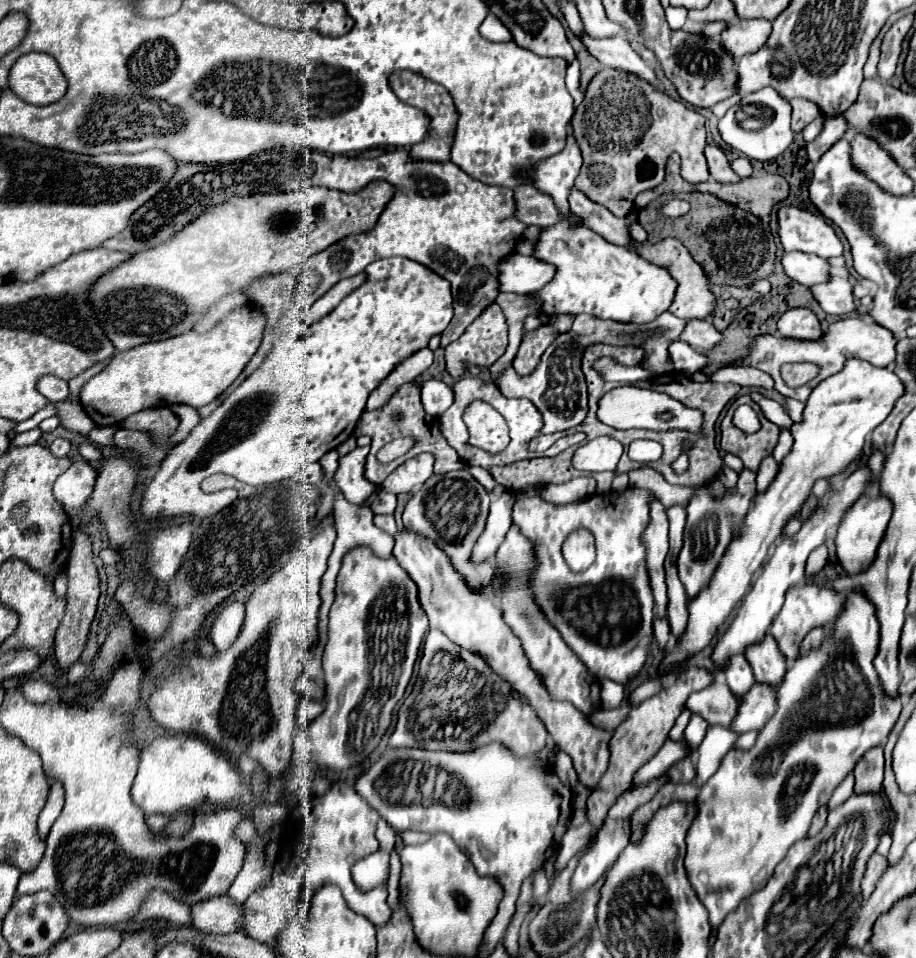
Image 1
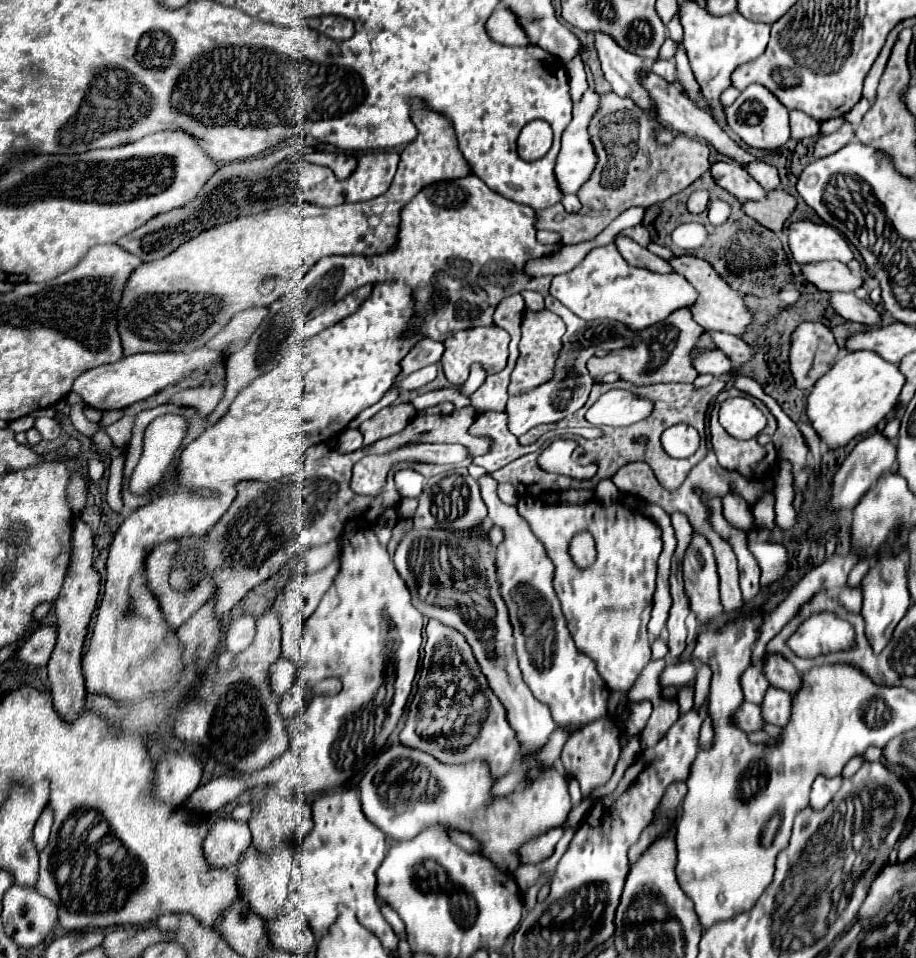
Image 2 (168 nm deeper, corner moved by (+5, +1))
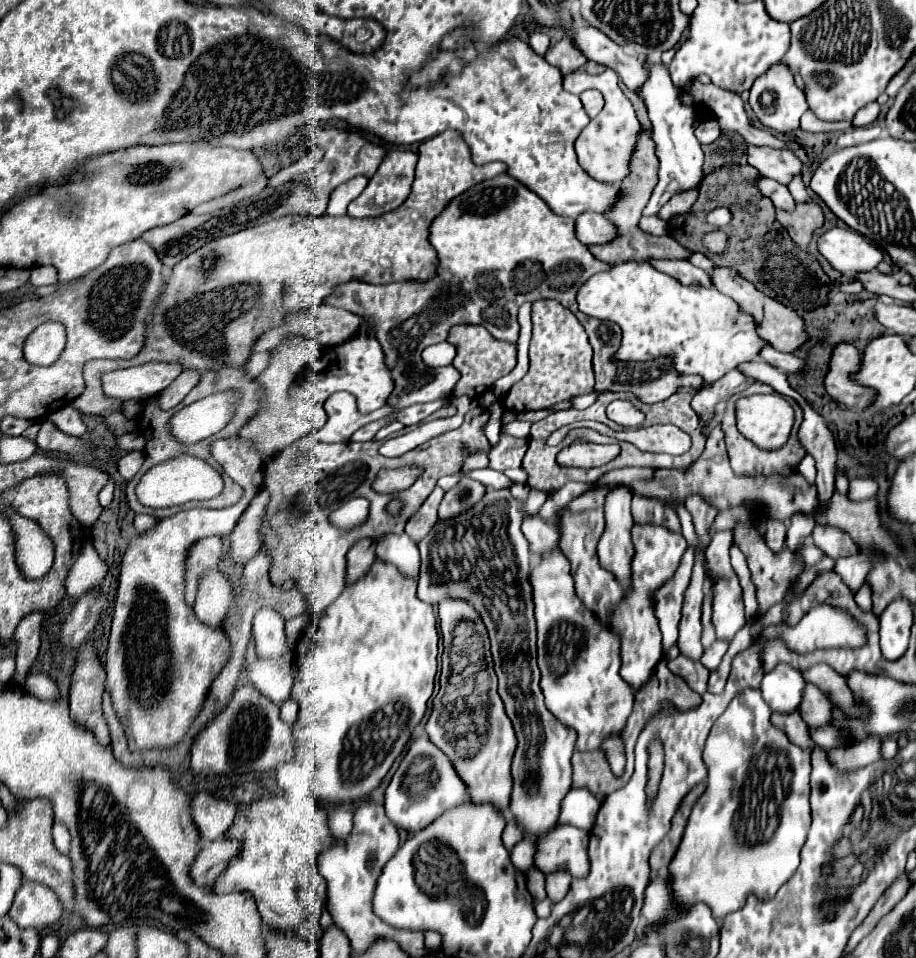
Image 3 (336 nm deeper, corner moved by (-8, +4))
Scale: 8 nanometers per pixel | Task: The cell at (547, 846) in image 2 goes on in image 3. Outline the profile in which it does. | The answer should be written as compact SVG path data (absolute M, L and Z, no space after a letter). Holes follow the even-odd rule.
M528 834L528 836L524 836L516 846L514 846L514 850L512 850L512 864L520 870L520 872L528 872L530 868L532 868L532 854L534 854L534 842L536 840L536 836L532 836L532 834Z

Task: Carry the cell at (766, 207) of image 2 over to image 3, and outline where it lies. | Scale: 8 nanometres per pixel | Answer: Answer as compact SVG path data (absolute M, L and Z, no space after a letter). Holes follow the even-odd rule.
M798 204L796 212L778 212L776 216L780 224L788 230L790 238L800 246L806 248L818 228L824 224L824 214L818 204Z

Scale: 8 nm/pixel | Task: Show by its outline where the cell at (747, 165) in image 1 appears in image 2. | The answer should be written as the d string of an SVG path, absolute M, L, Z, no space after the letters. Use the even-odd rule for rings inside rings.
M753 161L749 165L743 165L743 169L759 183L765 187L765 191L771 191L771 189L777 189L779 187L779 175L777 175L777 169L763 163L763 161Z

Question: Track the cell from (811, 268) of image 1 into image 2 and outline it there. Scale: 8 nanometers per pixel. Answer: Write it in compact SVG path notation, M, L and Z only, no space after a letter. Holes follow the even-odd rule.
M821 261L821 263L803 263L799 265L803 277L821 291L853 291L863 281L855 277L845 263L839 261Z

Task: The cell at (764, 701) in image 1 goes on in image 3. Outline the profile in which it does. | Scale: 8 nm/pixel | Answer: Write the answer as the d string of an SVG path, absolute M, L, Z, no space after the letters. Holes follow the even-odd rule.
M808 684L804 692L804 704L800 704L800 714L808 720L810 728L828 726L832 722L834 702L814 684Z

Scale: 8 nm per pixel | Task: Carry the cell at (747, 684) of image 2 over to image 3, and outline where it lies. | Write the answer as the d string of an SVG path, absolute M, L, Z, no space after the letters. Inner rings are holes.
M778 664L772 672L764 674L760 690L774 712L790 714L800 708L806 684L808 682L804 680L800 670L788 664Z

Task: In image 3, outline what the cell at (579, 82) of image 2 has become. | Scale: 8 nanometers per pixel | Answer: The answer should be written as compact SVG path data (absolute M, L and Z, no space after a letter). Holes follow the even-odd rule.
M596 90L584 92L584 94L580 96L580 100L582 100L582 104L584 104L584 108L586 108L586 112L588 112L590 118L596 118L596 116L600 114L602 106L604 106L604 98L602 98L602 94L596 92Z

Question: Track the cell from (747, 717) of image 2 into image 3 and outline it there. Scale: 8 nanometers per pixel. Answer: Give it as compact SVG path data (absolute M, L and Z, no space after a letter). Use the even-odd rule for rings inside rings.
M774 712L772 714L772 722L788 734L790 742L798 744L800 748L804 750L812 750L816 746L816 742L810 738L810 730L808 730L808 724L802 720L802 716L798 712L792 712L792 714L778 714Z

